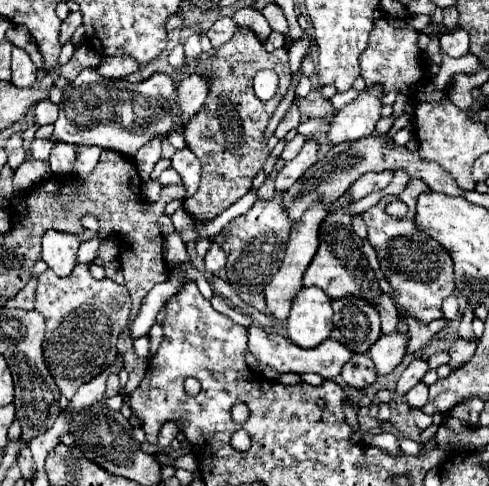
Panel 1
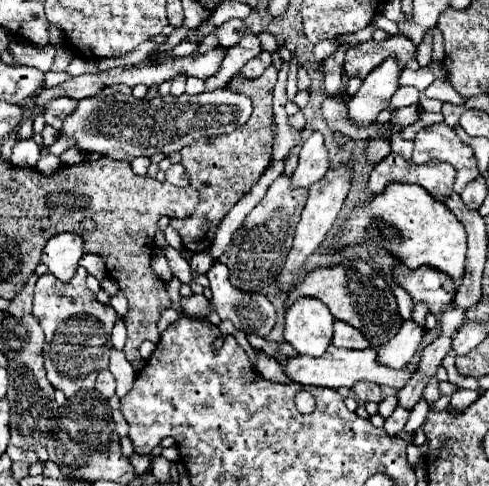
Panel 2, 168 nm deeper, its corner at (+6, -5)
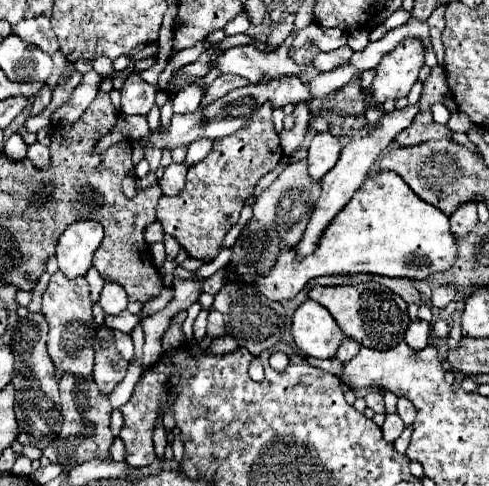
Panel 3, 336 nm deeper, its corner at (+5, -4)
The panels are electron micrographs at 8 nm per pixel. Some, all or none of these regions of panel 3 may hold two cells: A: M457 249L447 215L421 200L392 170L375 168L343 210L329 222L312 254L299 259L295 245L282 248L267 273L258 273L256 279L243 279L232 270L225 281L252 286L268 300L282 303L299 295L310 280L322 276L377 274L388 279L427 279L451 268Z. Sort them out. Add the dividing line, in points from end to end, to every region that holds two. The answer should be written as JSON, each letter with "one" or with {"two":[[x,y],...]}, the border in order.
{"A":"one"}

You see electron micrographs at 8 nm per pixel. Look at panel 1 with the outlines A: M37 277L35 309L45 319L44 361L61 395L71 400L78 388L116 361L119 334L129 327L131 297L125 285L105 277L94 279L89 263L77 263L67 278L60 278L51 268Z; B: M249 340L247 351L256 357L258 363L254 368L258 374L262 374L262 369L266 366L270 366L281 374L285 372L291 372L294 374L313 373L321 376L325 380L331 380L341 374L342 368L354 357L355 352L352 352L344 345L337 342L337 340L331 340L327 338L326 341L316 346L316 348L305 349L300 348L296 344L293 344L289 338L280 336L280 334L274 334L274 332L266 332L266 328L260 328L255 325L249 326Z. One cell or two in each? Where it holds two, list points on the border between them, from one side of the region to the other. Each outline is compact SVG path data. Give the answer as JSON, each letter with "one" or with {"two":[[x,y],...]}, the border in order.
{"A":"one","B":"one"}

